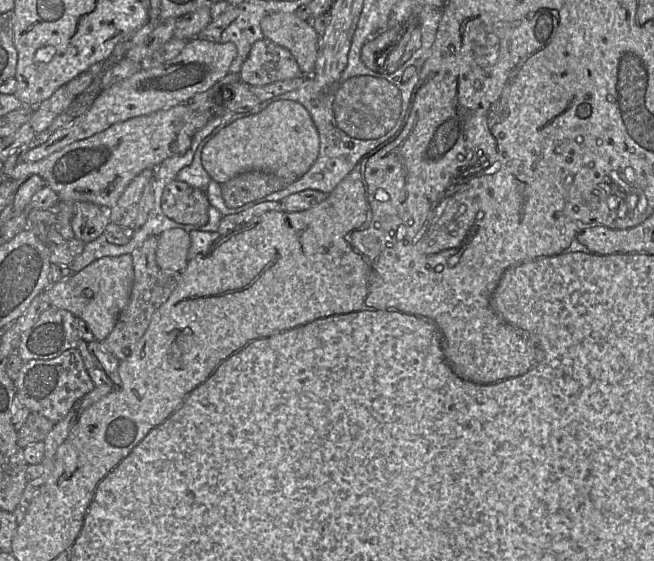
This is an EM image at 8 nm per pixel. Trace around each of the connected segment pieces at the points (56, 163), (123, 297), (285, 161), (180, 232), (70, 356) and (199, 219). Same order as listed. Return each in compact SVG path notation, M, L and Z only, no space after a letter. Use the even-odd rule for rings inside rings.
M189 103L134 117L75 141L44 159L23 161L17 164L10 177L18 180L28 175L39 175L57 193L59 203L54 208L56 229L68 241L75 237L71 220L78 202L112 208L127 185L143 170L156 169L165 159L185 154L195 133L213 117L212 112L193 110Z
M131 254L102 257L68 278L53 283L44 292L49 304L71 312L83 319L92 331L95 340L103 341L113 330L117 318L127 306L134 281L134 266Z
M283 100L220 130L204 146L201 159L211 179L220 184L247 171L271 173L286 183L293 183L316 161L319 146L317 128L306 108L298 102Z
M170 228L158 237L156 261L160 268L182 271L188 264L191 245L189 232L181 228Z
M77 348L66 350L53 359L24 362L14 383L20 402L30 412L38 413L55 424L68 414L78 400L95 387Z
M177 179L168 183L162 193L162 211L177 223L199 226L207 224L210 206L203 190Z

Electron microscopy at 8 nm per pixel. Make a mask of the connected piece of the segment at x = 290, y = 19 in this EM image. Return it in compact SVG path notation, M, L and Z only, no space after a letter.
M277 12L265 16L260 26L264 38L290 51L304 75L313 74L320 36L311 22L300 19L295 12Z

